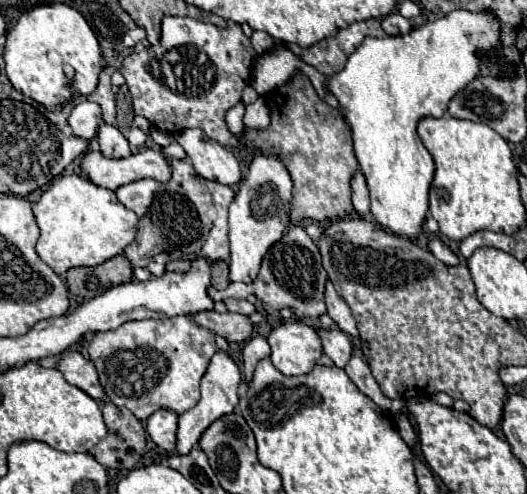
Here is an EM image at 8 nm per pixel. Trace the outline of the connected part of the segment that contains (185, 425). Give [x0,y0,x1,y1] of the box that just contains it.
[175,351,241,455]

